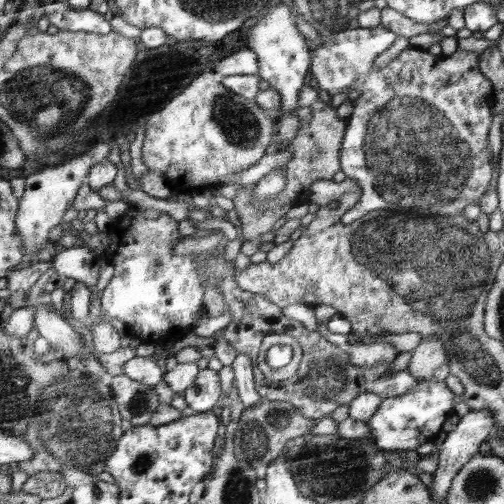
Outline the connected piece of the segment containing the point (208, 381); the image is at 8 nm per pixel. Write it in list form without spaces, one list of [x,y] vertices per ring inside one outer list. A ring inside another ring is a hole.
[[[205,369],[198,372],[194,383],[184,392],[183,397],[190,412],[202,413],[217,410],[221,394],[218,372]]]

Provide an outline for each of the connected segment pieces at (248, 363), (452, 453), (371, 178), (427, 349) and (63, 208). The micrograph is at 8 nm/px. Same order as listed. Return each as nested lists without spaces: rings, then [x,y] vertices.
[[[237,353],[236,358],[232,361],[231,367],[234,369],[234,387],[238,390],[238,395],[245,408],[254,406],[263,400],[258,395],[255,386],[254,371],[256,362],[244,353]]]
[[[469,410],[465,415],[460,417],[456,428],[447,434],[440,449],[436,452],[438,454],[439,465],[432,474],[433,483],[429,488],[433,502],[445,500],[445,496],[448,494],[452,479],[456,476],[456,473],[479,452],[482,442],[487,440],[486,437],[493,429],[495,429],[495,418],[491,415],[490,411]]]
[[[382,24],[376,26],[376,28],[339,28],[320,44],[320,48],[314,48],[314,60],[312,61],[312,76],[316,78],[319,87],[322,90],[326,90],[330,96],[334,96],[339,92],[346,91],[349,95],[352,90],[359,90],[360,96],[356,101],[351,101],[354,106],[352,114],[346,118],[346,136],[343,137],[342,144],[342,172],[346,174],[348,178],[356,179],[359,185],[362,187],[362,196],[358,204],[354,205],[350,212],[343,217],[343,222],[350,224],[358,218],[363,217],[366,213],[372,211],[384,209],[384,210],[396,210],[396,208],[406,208],[408,212],[416,216],[434,216],[434,217],[450,217],[453,214],[463,212],[464,208],[468,204],[473,202],[479,202],[483,199],[484,193],[490,190],[491,180],[493,174],[493,162],[491,159],[491,152],[488,146],[488,135],[490,127],[492,126],[492,104],[494,104],[495,87],[494,84],[490,84],[490,80],[486,80],[487,75],[478,70],[478,56],[474,52],[466,52],[458,49],[453,55],[444,56],[432,55],[423,49],[415,47],[408,47],[404,50],[396,59],[388,63],[386,67],[374,69],[372,68],[372,62],[385,50],[388,50],[394,41],[396,40],[396,33],[390,31]]]
[[[440,337],[423,338],[411,353],[406,372],[412,377],[422,378],[426,382],[444,382],[450,375],[449,354]]]
[[[96,143],[90,150],[78,156],[73,156],[70,160],[53,166],[44,168],[40,172],[29,174],[26,177],[26,190],[24,196],[20,197],[19,210],[19,232],[23,236],[24,251],[28,254],[36,254],[36,251],[46,243],[50,230],[62,222],[62,216],[72,207],[75,201],[79,186],[86,182],[90,167],[97,162],[106,159],[110,152],[110,145],[106,143]]]

